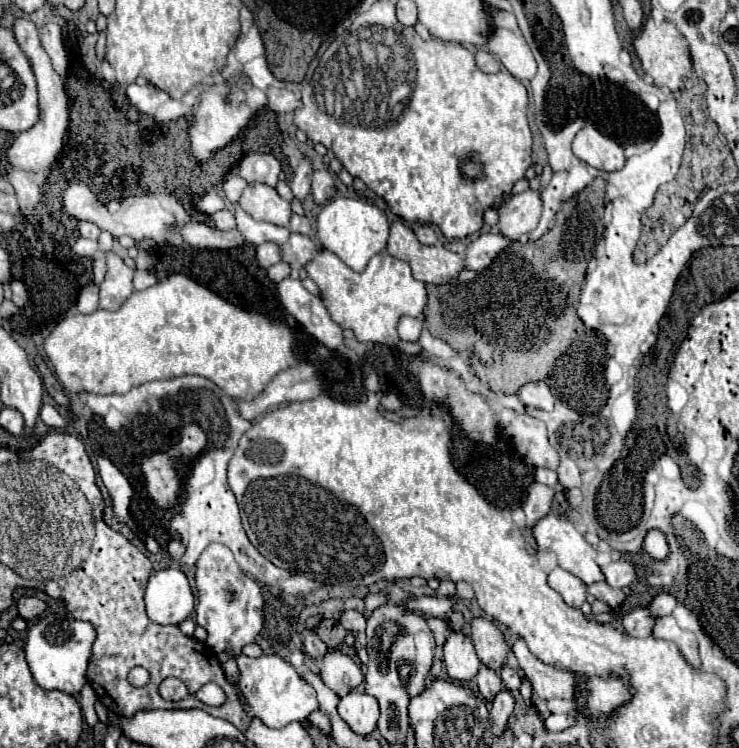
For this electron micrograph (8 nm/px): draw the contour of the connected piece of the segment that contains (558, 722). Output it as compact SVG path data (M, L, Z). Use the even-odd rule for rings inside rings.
M548 715L546 717L546 729L548 731L562 731L562 729L568 729L570 725L574 725L572 715Z

